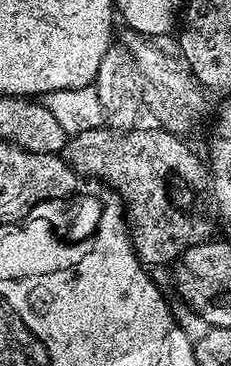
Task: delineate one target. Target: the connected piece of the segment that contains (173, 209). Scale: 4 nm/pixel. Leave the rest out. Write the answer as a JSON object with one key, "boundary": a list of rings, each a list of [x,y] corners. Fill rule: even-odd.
{"boundary":[[[101,127],[94,131],[73,133],[69,136],[68,141],[64,145],[62,156],[64,160],[68,162],[68,166],[71,167],[81,178],[93,177],[96,181],[105,181],[105,183],[109,185],[107,188],[111,190],[111,192],[117,193],[120,196],[121,201],[123,201],[126,206],[128,232],[132,235],[132,246],[136,252],[137,259],[140,260],[145,267],[168,264],[168,266],[171,266],[173,263],[179,261],[181,255],[183,255],[190,247],[194,247],[203,241],[213,240],[214,233],[212,233],[212,221],[214,225],[214,217],[210,212],[210,169],[205,162],[204,165],[200,162],[199,155],[196,154],[186,142],[184,142],[187,140],[185,140],[183,136],[174,133],[167,133],[165,129],[159,127],[151,128],[152,129],[143,129],[143,127],[137,127],[135,129],[121,131],[118,129]]]}

